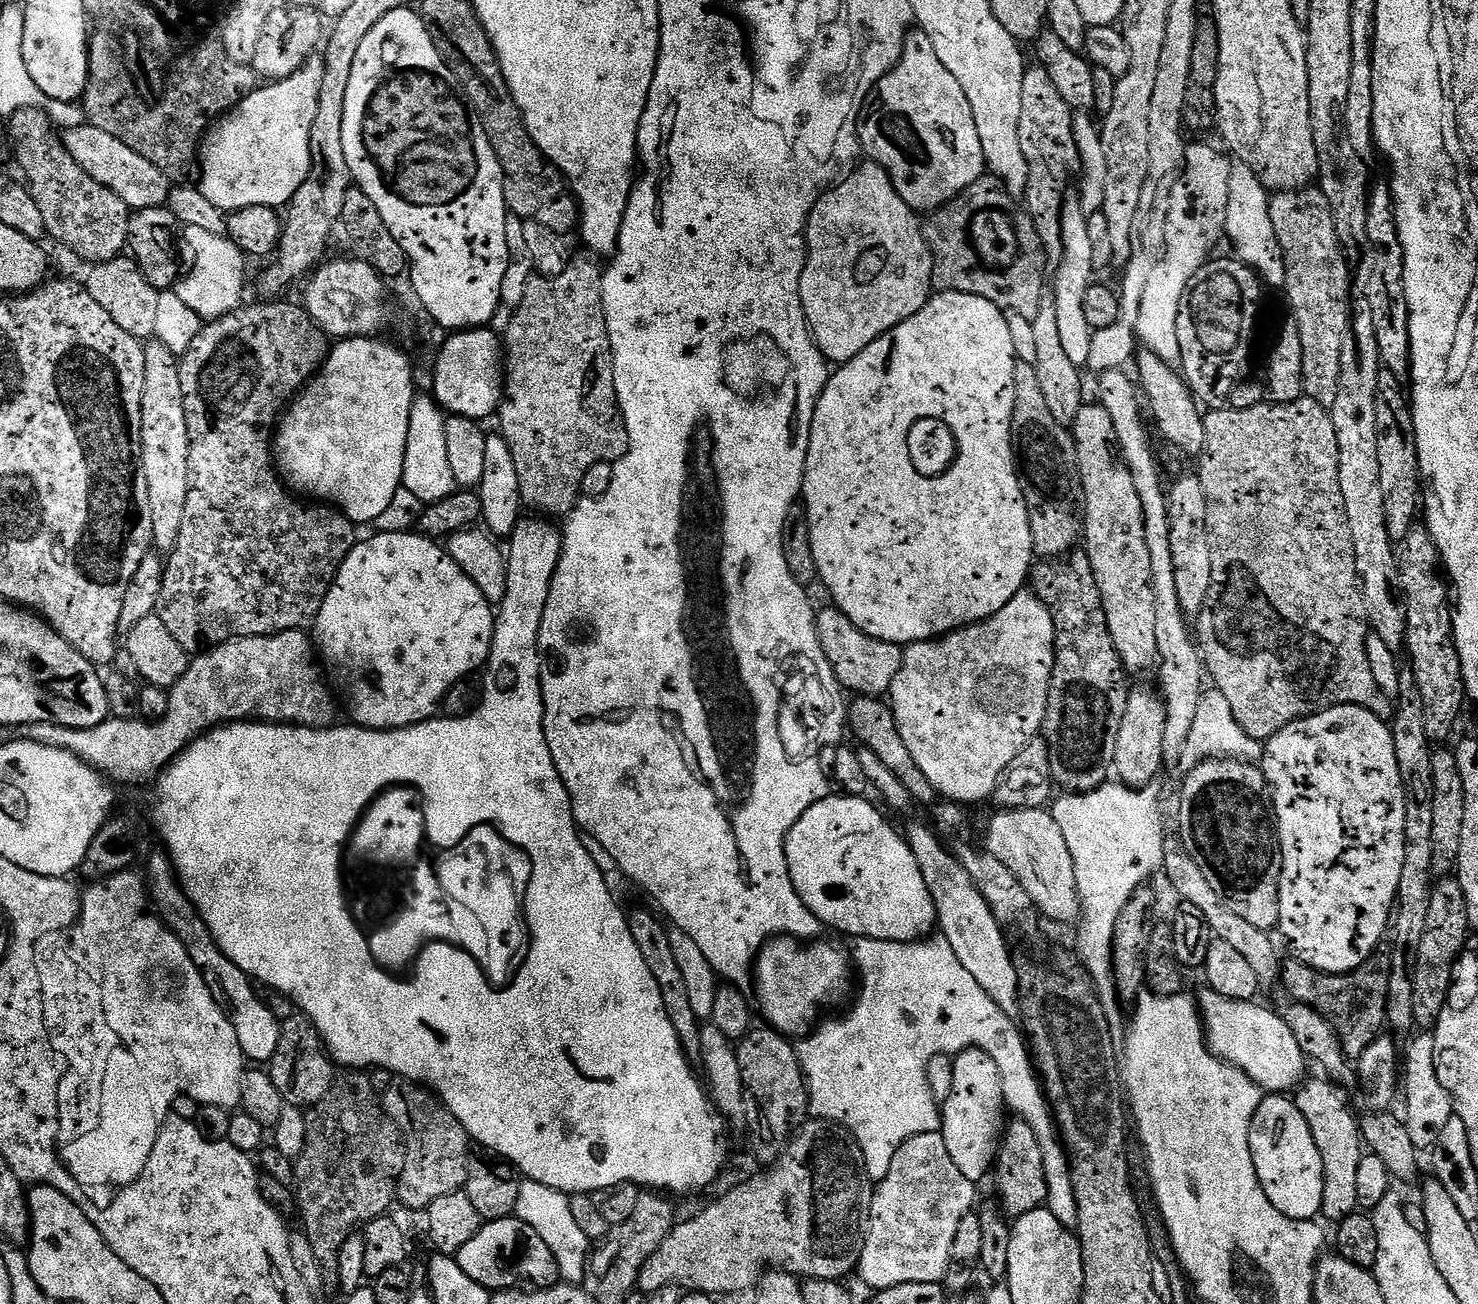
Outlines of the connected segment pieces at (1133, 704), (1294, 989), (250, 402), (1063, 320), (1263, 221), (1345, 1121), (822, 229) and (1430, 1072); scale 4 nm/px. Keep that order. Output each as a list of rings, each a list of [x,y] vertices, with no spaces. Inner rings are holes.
[[[1129,691],[1126,702],[1126,714],[1122,714],[1122,722],[1118,726],[1118,742],[1114,742],[1114,758],[1112,767],[1119,783],[1127,788],[1147,788],[1165,767],[1162,742],[1166,738],[1166,710],[1159,691]]]
[[[1373,952],[1372,957],[1353,972],[1320,972],[1299,958],[1285,959],[1280,970],[1279,983],[1297,1004],[1310,1006],[1330,1022],[1337,1035],[1344,1055],[1357,1058],[1377,1036],[1385,1031],[1387,1014],[1387,986],[1390,983],[1389,953]]]
[[[245,303],[222,318],[207,321],[194,338],[194,342],[190,342],[190,346],[178,360],[182,398],[186,410],[186,430],[190,438],[188,493],[186,494],[186,514],[182,518],[182,528],[178,533],[177,544],[172,552],[167,553],[164,564],[164,581],[159,596],[158,615],[162,618],[162,622],[166,622],[166,630],[174,634],[178,646],[182,646],[190,654],[199,653],[209,646],[224,644],[228,640],[241,640],[247,636],[276,636],[278,633],[311,629],[322,610],[322,602],[330,586],[336,581],[342,562],[348,557],[353,544],[358,540],[357,529],[351,520],[347,520],[344,513],[336,511],[331,506],[307,508],[306,505],[299,504],[299,502],[304,502],[297,499],[285,487],[274,467],[274,429],[289,401],[320,371],[324,361],[327,360],[330,351],[329,337],[325,336],[322,329],[308,317],[308,311],[299,303],[260,303],[264,304]]]
[[[1068,198],[1060,210],[1060,233],[1062,246],[1060,259],[1056,268],[1056,289],[1054,295],[1057,302],[1057,316],[1059,337],[1062,338],[1062,347],[1067,357],[1076,368],[1083,369],[1090,356],[1090,342],[1094,329],[1086,322],[1084,309],[1084,295],[1094,282],[1094,271],[1091,258],[1093,247],[1090,246],[1089,231],[1087,230],[1088,215],[1082,210],[1079,199]]]
[[[1239,162],[1233,163],[1228,179],[1228,205],[1224,223],[1227,239],[1232,239],[1240,263],[1247,264],[1265,285],[1280,286],[1284,282],[1284,255],[1274,234],[1274,222],[1270,222],[1269,199],[1269,189],[1256,177],[1254,170]]]
[[[1305,1079],[1295,1089],[1294,1099],[1310,1126],[1310,1134],[1314,1134],[1314,1146],[1318,1146],[1318,1154],[1322,1154],[1324,1181],[1320,1210],[1323,1219],[1339,1222],[1358,1208],[1358,1162],[1362,1155],[1362,1137],[1358,1116],[1348,1109],[1343,1094],[1339,1092],[1341,1089],[1335,1083],[1324,1080]]]
[[[864,162],[853,167],[821,196],[808,213],[806,243],[808,257],[800,279],[800,301],[808,331],[824,359],[833,365],[845,364],[862,354],[870,342],[918,314],[933,295],[932,252],[924,240],[921,221],[902,202],[886,170],[874,163]]]
[[[1432,1034],[1413,1035],[1407,1041],[1408,1053],[1402,1056],[1402,1096],[1408,1099],[1408,1116],[1406,1123],[1410,1142],[1418,1150],[1432,1150],[1445,1129],[1446,1122],[1454,1114],[1452,1111],[1452,1095],[1438,1082],[1436,1073],[1436,1037]]]

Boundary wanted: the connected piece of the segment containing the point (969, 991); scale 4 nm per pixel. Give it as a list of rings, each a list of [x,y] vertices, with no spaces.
[[[933,934],[914,944],[863,938],[857,939],[855,944],[856,949],[851,949],[850,956],[854,961],[858,987],[851,1001],[852,1009],[837,1020],[821,1019],[795,1045],[796,1057],[804,1071],[804,1079],[808,1081],[809,1113],[817,1120],[832,1120],[850,1132],[864,1155],[866,1174],[873,1182],[878,1182],[886,1178],[886,1170],[890,1170],[894,1154],[898,1154],[907,1140],[918,1134],[941,1131],[942,1108],[927,1084],[930,1058],[944,1053],[955,1054],[966,1048],[982,1050],[990,1054],[994,1062],[998,1062],[1007,1111],[1027,1122],[1030,1130],[1034,1130],[1038,1146],[1042,1148],[1042,1166],[1046,1170],[1048,1191],[1046,1206],[1054,1218],[1062,1222],[1062,1226],[1075,1229],[1078,1202],[1074,1194],[1072,1166],[1063,1143],[1058,1139],[1058,1129],[1050,1105],[1043,1093],[1041,1081],[1037,1078],[1030,1050],[1017,1021],[1005,1014],[994,1002],[994,998],[990,998],[990,994],[978,986],[978,981],[962,967],[950,942],[946,942],[942,935]]]

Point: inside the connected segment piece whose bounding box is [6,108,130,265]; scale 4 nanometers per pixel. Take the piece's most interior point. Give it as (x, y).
(92, 222)

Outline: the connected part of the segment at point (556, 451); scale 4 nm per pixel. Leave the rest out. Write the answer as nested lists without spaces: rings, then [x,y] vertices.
[[[569,259],[566,270],[557,276],[533,275],[529,280],[522,302],[512,313],[512,321],[509,329],[502,335],[502,352],[506,357],[506,398],[501,399],[498,409],[500,416],[499,435],[510,446],[510,454],[514,454],[514,466],[518,466],[518,486],[520,487],[520,499],[528,504],[533,513],[543,514],[548,518],[567,517],[568,513],[576,507],[581,499],[582,478],[586,470],[595,464],[607,464],[622,459],[628,449],[628,431],[624,428],[624,419],[620,417],[620,408],[616,405],[616,391],[614,390],[614,370],[612,369],[612,347],[606,330],[606,318],[604,317],[604,303],[602,302],[601,265],[596,265],[595,259],[576,260]]]

